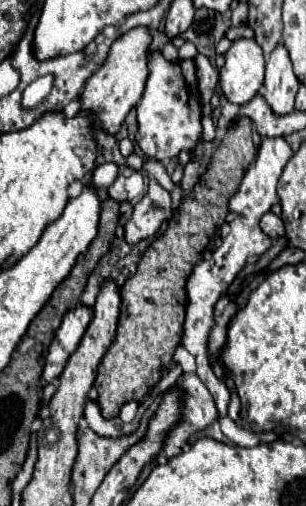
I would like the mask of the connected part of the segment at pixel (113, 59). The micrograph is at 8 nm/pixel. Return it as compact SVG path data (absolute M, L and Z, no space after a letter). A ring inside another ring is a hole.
M136 27L124 33L114 41L106 63L86 81L80 95L80 109L90 111L96 117L98 123L94 125L94 129L104 129L108 135L118 133L130 109L140 101L148 79L148 45L150 33L146 27Z

